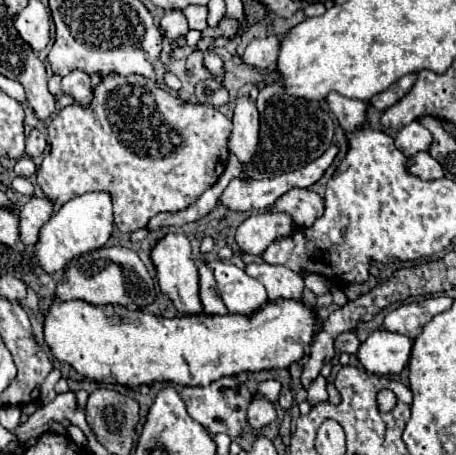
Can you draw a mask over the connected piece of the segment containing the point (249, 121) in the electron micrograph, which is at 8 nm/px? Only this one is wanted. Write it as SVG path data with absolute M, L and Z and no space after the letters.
M241 96L233 114L233 132L229 136L229 150L247 164L259 142L259 112L255 100Z

